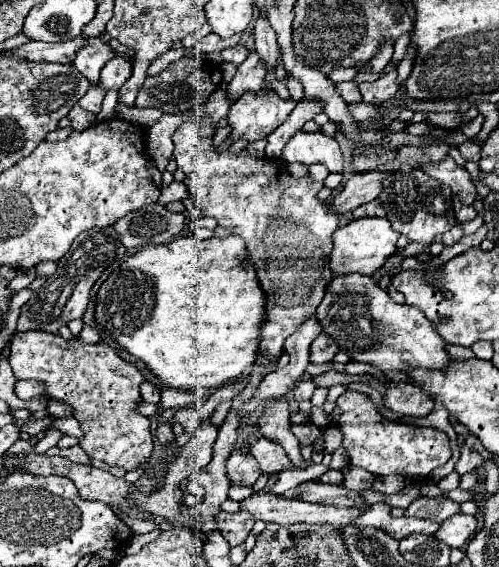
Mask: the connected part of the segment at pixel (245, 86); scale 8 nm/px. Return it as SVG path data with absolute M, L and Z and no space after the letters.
M251 52L243 64L239 64L235 78L227 86L227 98L231 102L239 100L245 92L257 94L265 82L265 68L257 52Z

